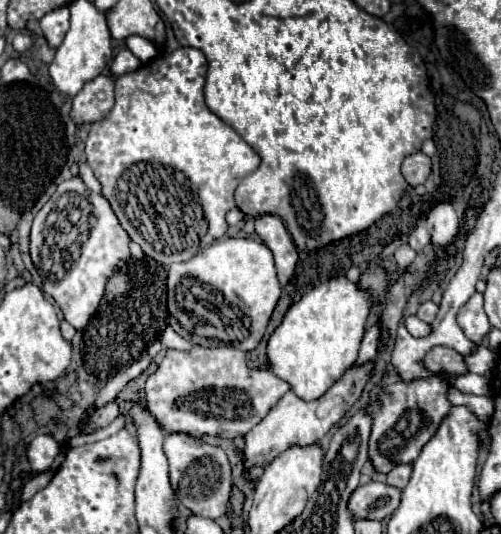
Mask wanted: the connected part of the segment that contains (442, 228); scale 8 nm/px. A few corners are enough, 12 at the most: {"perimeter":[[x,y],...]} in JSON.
{"perimeter":[[450,201],[434,203],[426,229],[438,251],[454,241],[458,219]]}

